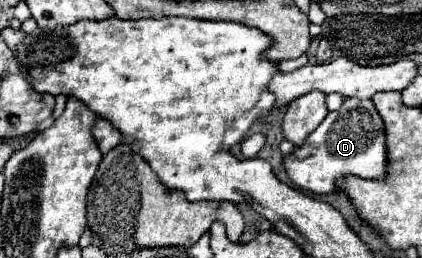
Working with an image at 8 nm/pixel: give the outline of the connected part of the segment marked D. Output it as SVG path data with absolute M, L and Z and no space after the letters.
M345 98L343 106L335 112L329 112L327 118L317 126L313 134L309 134L309 138L305 138L301 146L297 146L289 156L283 156L283 166L287 176L301 190L311 190L315 194L337 192L335 182L349 174L383 180L387 170L385 132L373 100Z

